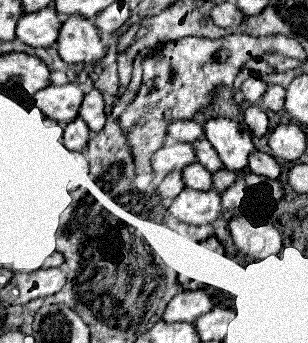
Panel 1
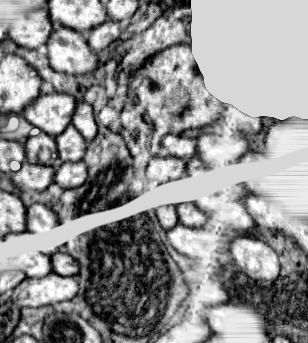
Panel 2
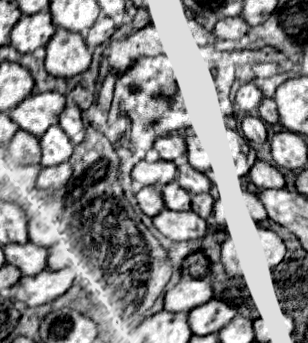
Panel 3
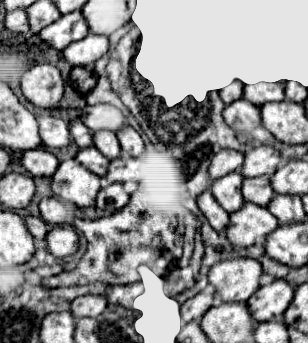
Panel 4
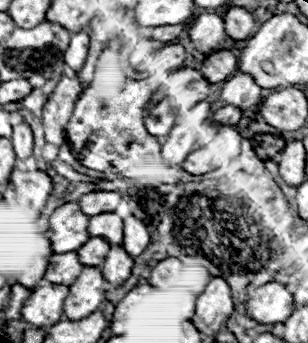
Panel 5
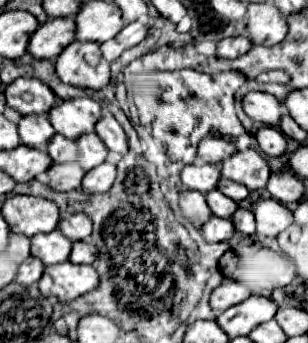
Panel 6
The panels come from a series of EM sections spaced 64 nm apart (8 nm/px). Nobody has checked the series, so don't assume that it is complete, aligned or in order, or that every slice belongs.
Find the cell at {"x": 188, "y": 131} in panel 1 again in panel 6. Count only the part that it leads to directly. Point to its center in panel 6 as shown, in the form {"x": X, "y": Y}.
{"x": 211, "y": 150}

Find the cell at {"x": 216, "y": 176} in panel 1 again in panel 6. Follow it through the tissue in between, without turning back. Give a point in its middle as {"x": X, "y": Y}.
{"x": 243, "y": 220}

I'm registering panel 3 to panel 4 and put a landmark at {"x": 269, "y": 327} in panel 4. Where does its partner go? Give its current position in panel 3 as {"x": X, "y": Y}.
{"x": 38, "y": 6}

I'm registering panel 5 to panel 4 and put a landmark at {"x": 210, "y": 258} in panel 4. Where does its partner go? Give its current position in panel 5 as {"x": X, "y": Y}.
{"x": 54, "y": 182}

